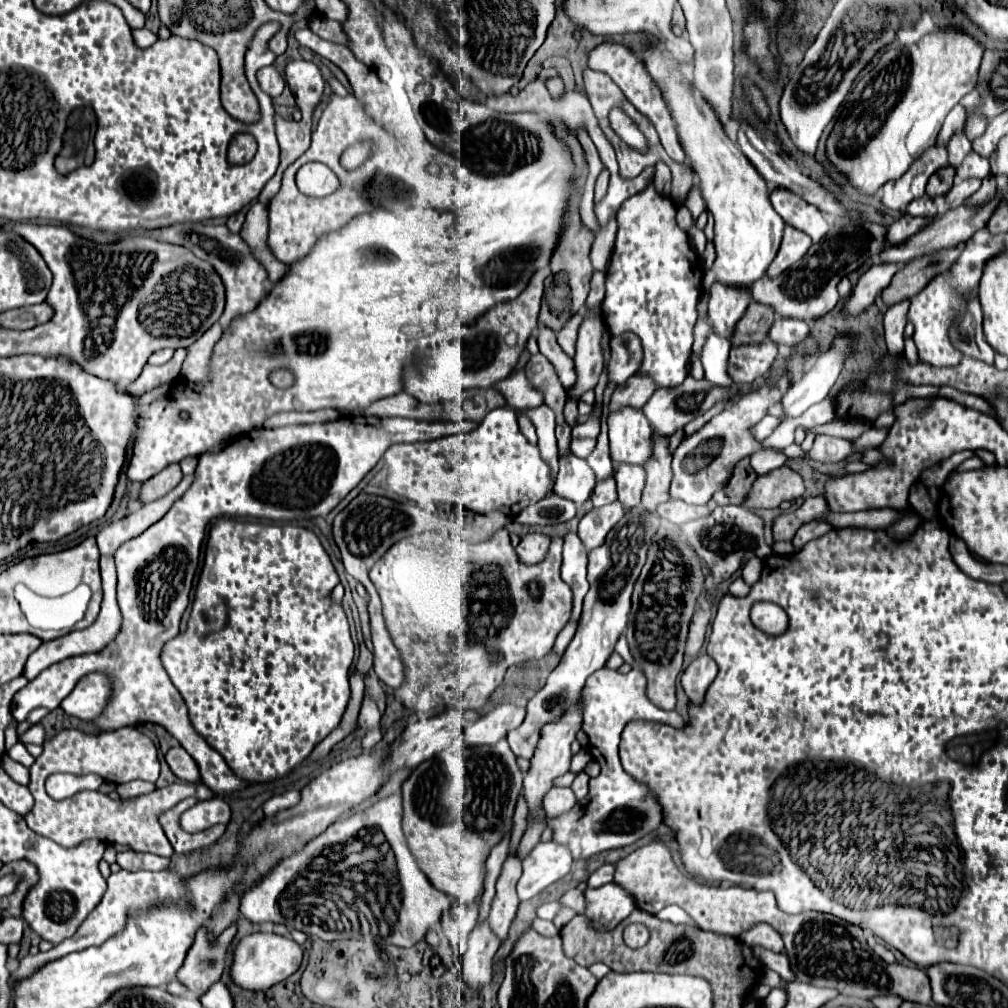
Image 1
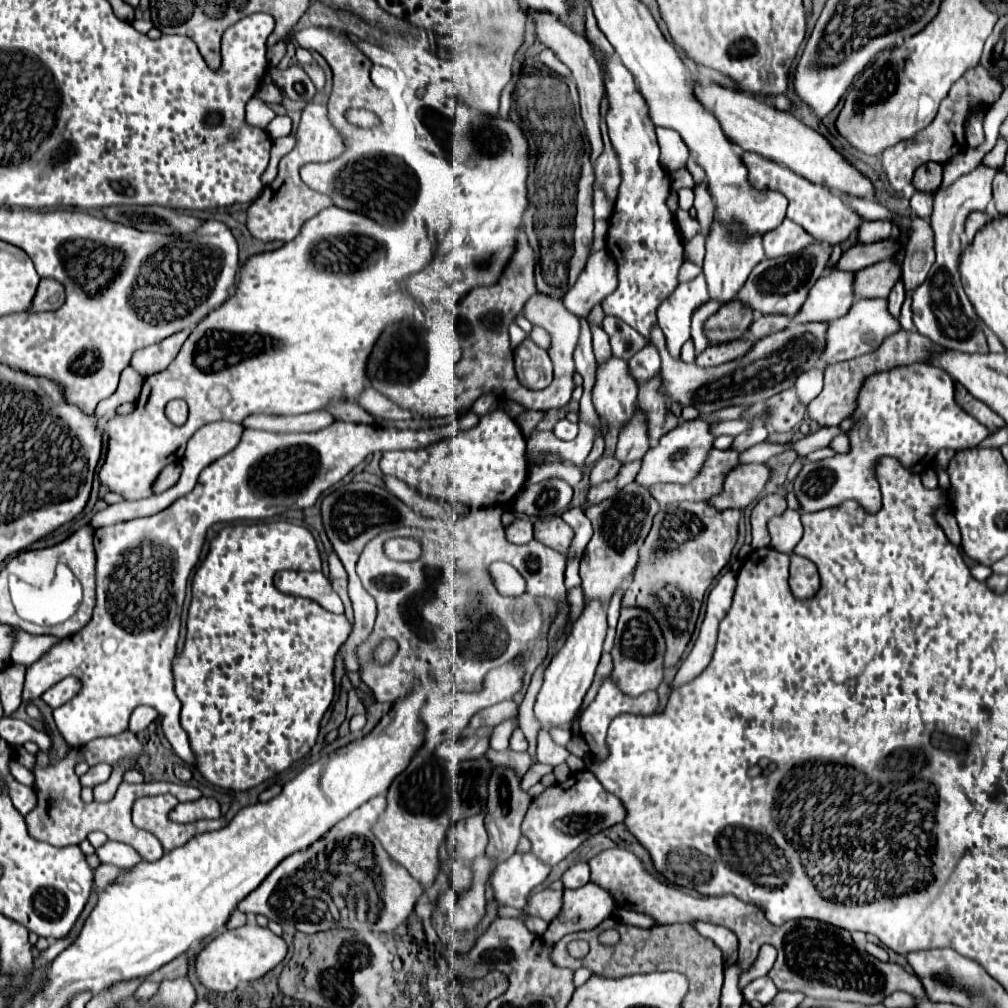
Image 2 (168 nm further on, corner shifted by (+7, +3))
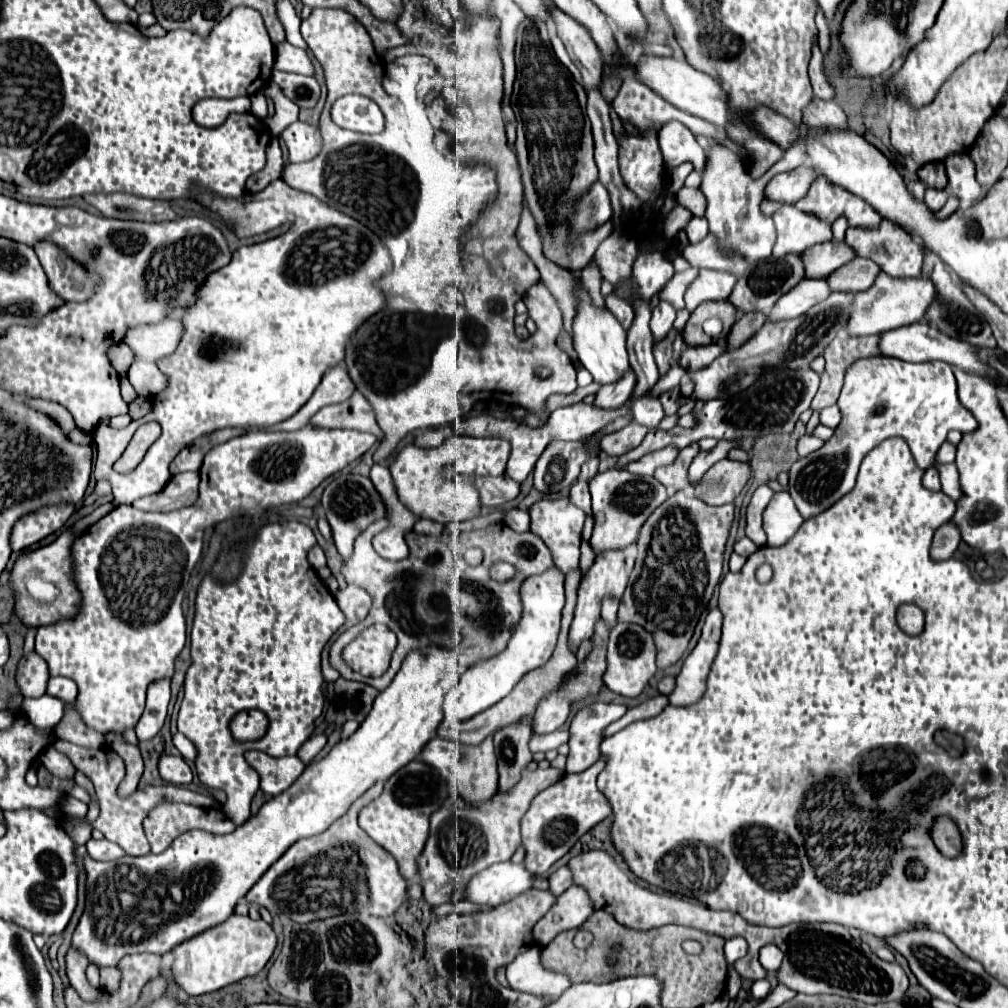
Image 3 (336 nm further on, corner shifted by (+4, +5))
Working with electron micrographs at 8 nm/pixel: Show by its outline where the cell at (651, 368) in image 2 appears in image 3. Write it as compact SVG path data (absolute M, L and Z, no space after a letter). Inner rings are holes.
M659 302L659 306L653 310L653 318L651 318L651 332L653 332L655 344L665 340L665 336L673 328L673 322L675 322L675 310L671 308L671 304Z

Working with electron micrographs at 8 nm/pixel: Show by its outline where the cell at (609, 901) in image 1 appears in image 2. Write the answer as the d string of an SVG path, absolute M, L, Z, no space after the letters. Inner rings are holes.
M592 882L576 890L564 890L562 908L542 934L542 942L552 946L566 934L596 928L604 918L612 914L614 906L616 904L606 894L606 890Z

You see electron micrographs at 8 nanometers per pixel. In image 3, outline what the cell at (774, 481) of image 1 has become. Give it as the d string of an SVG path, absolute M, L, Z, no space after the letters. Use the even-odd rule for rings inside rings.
M721 460L697 482L695 496L709 506L723 506L733 502L751 478L751 468L745 462Z

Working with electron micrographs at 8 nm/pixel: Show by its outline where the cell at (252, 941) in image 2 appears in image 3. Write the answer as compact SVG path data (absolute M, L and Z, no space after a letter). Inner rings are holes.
M233 914L227 918L227 922L219 924L219 928L211 928L211 932L203 932L203 936L195 936L195 940L179 944L179 948L173 950L175 962L171 970L177 984L187 994L207 994L235 984L247 976L255 976L269 962L275 948L277 936L265 920L251 920L249 916Z

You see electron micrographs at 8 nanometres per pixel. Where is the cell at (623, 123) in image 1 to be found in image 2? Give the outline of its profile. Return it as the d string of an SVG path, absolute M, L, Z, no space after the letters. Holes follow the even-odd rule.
M592 42L588 44L592 46L594 58L604 72L606 96L610 104L606 124L622 176L616 208L606 236L606 250L618 264L618 288L604 298L602 308L606 314L622 318L644 338L650 338L650 328L656 324L656 308L678 286L678 268L684 262L682 238L678 234L674 216L666 206L666 198L670 194L670 176L660 164L660 150L652 120L648 118L648 106L644 106L644 98L640 98L640 90L636 90L632 74L628 74L628 68L622 62L606 58L600 48L596 48Z

